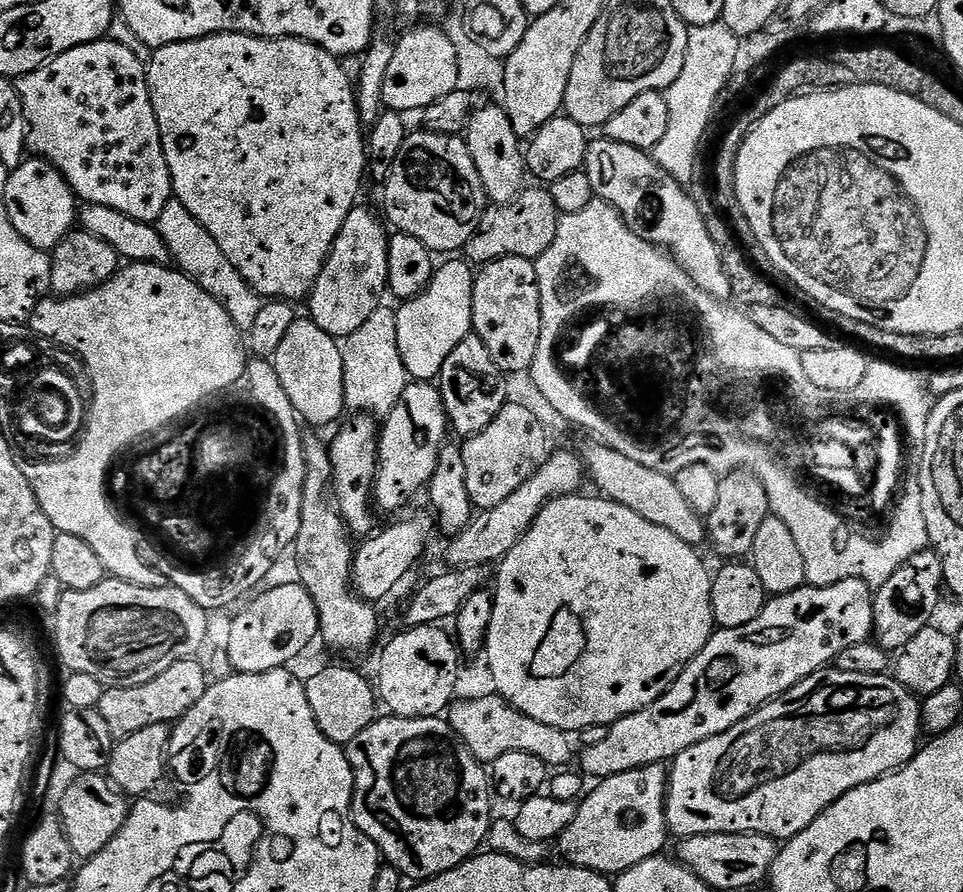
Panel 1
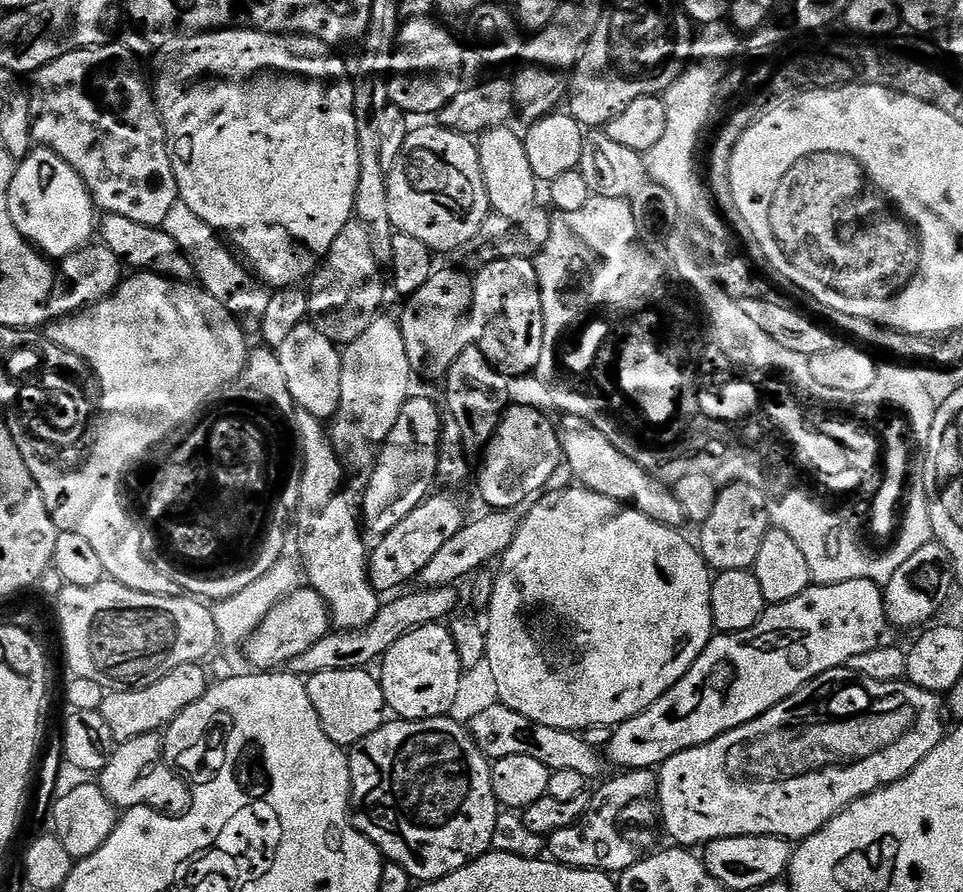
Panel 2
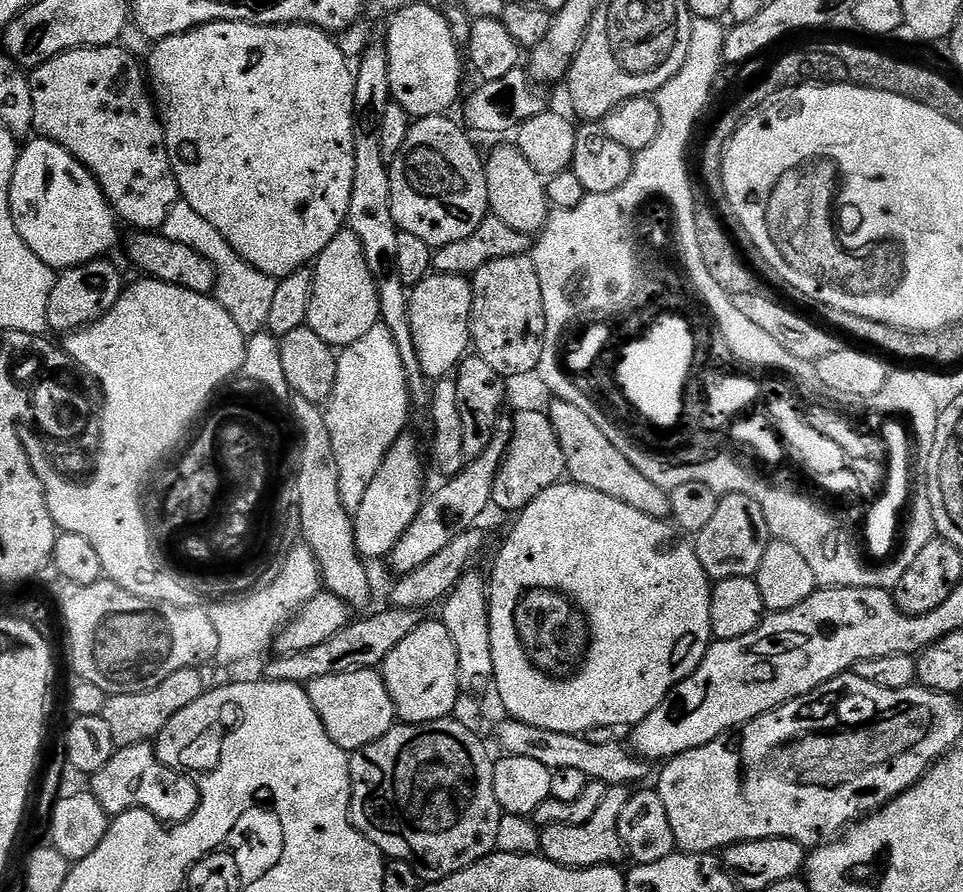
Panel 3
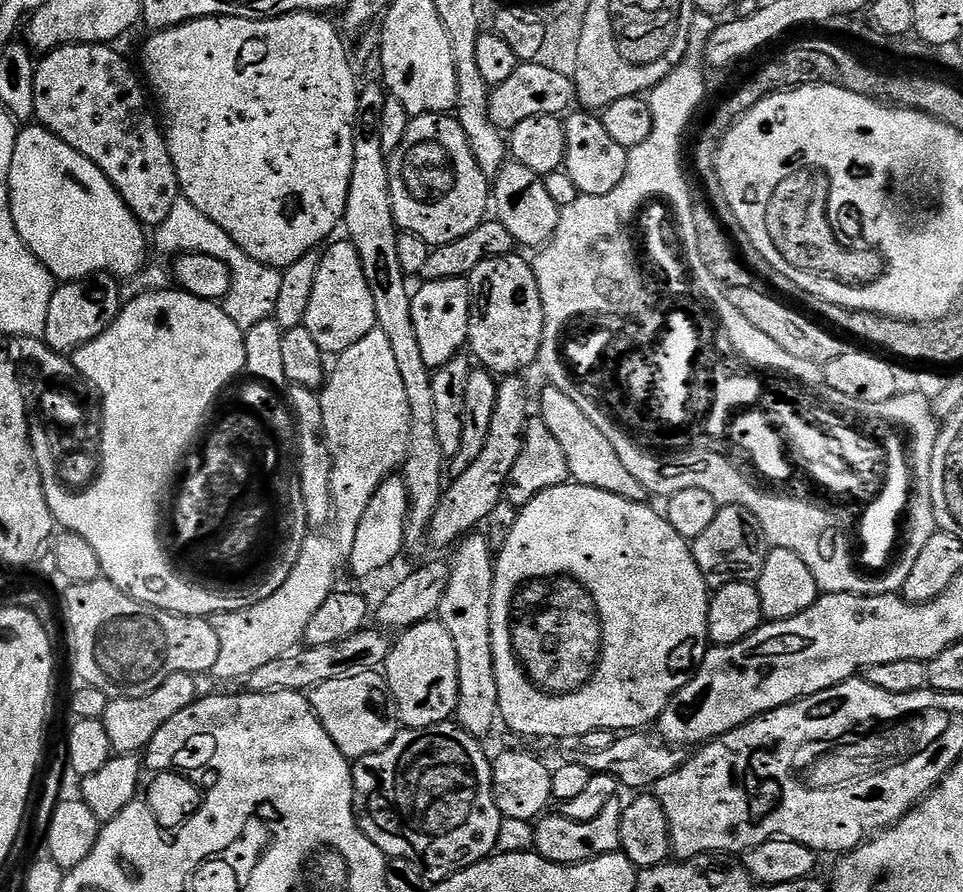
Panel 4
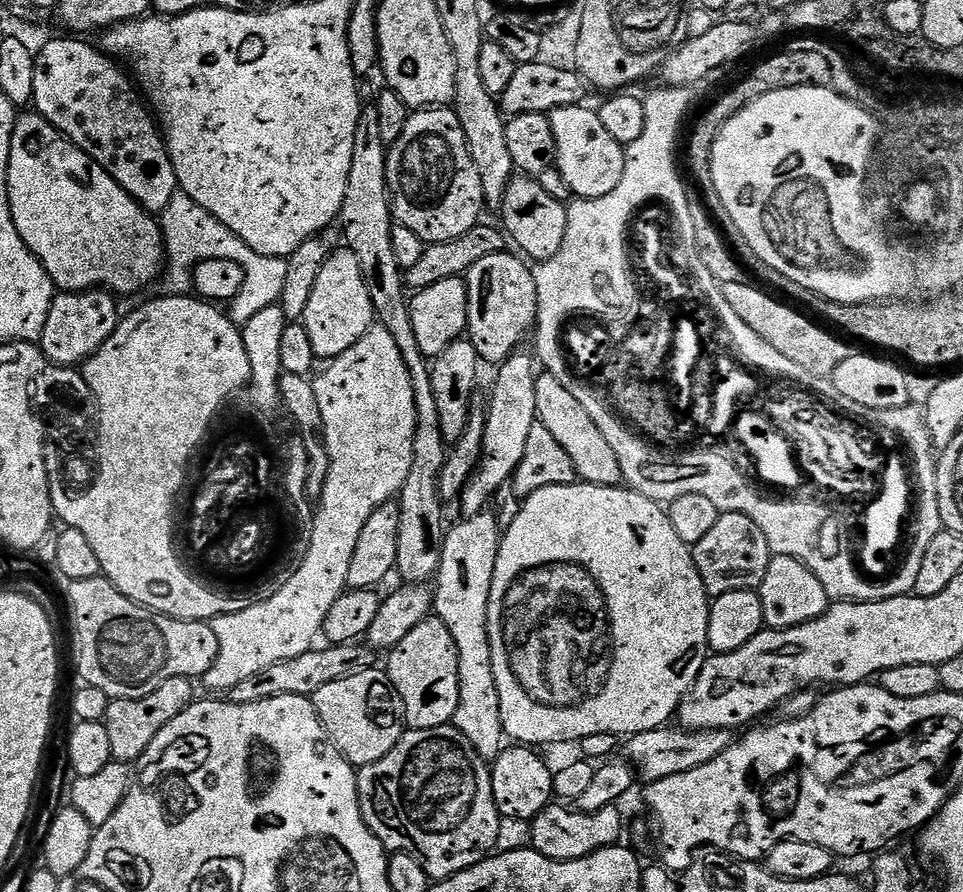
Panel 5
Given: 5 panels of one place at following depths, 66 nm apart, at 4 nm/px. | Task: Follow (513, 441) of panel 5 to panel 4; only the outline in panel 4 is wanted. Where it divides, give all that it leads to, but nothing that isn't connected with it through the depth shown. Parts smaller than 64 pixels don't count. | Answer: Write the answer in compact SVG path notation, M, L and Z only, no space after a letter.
M519 375L506 376L497 383L498 398L494 402L494 418L490 418L490 434L486 434L486 446L476 461L462 475L455 477L441 495L432 519L431 543L455 545L461 538L479 529L476 527L502 504L504 483L514 468L514 462L518 460L518 454L522 452L524 429L530 419L528 392L520 379Z

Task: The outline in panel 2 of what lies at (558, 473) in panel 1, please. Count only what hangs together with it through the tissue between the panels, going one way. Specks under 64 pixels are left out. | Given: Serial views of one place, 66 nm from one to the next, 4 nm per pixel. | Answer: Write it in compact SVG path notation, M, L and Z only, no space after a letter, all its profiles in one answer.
M492 510L487 514L489 516L484 516L481 520L474 521L473 524L472 521L465 523L464 529L458 534L454 534L454 538L450 538L446 542L446 546L442 546L442 550L438 550L438 554L434 554L434 558L430 558L430 562L426 562L426 566L420 571L418 577L419 583L423 587L446 588L455 585L457 583L455 580L479 573L483 569L480 567L487 560L494 559L493 561L495 561L497 558L503 557L510 542L514 542L521 517L512 510Z

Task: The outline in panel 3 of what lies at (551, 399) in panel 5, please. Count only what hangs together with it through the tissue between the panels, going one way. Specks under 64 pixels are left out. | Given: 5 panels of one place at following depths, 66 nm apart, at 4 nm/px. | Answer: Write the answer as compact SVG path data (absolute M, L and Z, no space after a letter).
M553 399L548 405L547 413L554 426L554 434L558 434L564 467L571 483L598 490L598 494L606 494L606 498L626 502L626 506L634 506L634 510L642 510L642 514L650 518L662 521L669 519L668 492L647 471L637 467L629 456L618 454L618 450L610 446L606 436L590 422L590 417L583 410L578 410L577 406L572 406L569 402Z

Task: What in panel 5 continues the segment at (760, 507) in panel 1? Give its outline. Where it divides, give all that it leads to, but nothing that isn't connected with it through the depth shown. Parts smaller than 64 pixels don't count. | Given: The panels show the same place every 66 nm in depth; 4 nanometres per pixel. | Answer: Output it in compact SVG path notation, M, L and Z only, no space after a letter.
M726 512L721 514L718 522L702 538L702 542L691 545L692 557L698 566L698 574L702 578L702 586L709 597L730 594L734 590L756 590L766 578L766 570L770 570L772 551L766 542L766 534L746 514Z

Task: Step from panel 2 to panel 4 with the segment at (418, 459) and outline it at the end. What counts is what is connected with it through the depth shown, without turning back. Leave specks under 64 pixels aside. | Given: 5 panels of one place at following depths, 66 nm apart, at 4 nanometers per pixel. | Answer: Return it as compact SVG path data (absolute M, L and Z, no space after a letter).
M393 474L378 486L374 498L370 498L370 506L366 506L366 514L362 514L362 522L358 522L358 534L354 534L354 546L350 550L347 567L352 568L356 576L372 576L383 568L388 568L400 552L405 551L404 531L408 525L408 491L403 479Z

